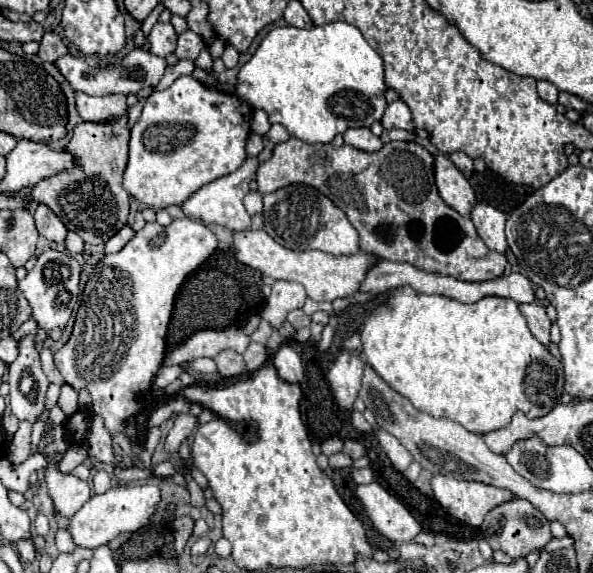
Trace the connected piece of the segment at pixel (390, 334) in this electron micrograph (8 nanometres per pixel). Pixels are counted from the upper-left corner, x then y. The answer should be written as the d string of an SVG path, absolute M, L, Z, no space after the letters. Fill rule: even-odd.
M411 286L395 288L365 320L361 340L365 362L395 392L409 398L417 410L459 422L479 436L505 428L519 410L527 418L541 418L559 404L563 394L565 374L561 362L529 332L519 304L511 298L489 296L473 304L463 304L453 298L415 292Z

